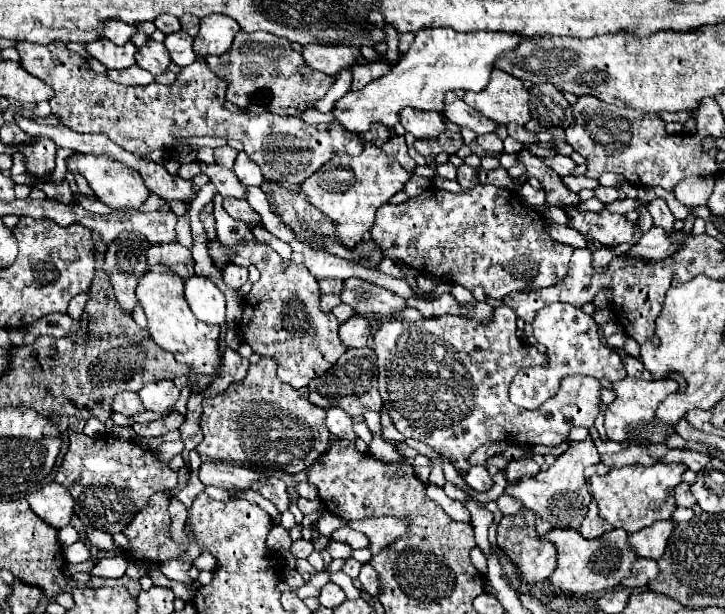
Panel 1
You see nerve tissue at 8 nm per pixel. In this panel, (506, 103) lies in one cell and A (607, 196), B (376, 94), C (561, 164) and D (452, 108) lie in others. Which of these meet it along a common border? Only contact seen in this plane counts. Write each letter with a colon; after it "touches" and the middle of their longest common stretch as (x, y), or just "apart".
A: apart
B: touches (485, 87)
C: apart
D: touches (478, 112)

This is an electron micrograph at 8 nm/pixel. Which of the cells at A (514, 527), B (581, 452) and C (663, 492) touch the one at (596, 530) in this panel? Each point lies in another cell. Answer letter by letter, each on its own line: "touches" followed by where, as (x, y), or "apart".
A: apart
B: touches (585, 515)
C: touches (601, 517)

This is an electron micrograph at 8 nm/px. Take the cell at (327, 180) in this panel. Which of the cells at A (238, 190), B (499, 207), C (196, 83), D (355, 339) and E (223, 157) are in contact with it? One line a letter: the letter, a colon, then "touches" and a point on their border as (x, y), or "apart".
A: apart
B: touches (375, 214)
C: touches (332, 158)
D: apart
E: apart

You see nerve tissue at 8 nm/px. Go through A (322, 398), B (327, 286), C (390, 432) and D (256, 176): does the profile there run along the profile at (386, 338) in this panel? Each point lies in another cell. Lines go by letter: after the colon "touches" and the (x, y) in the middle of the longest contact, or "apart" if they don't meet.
A: touches (377, 376)
B: apart
C: touches (393, 423)
D: apart

